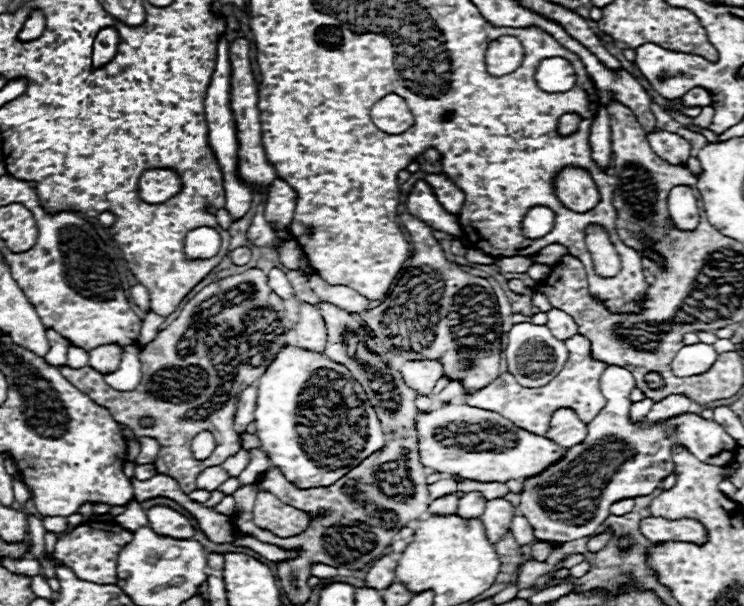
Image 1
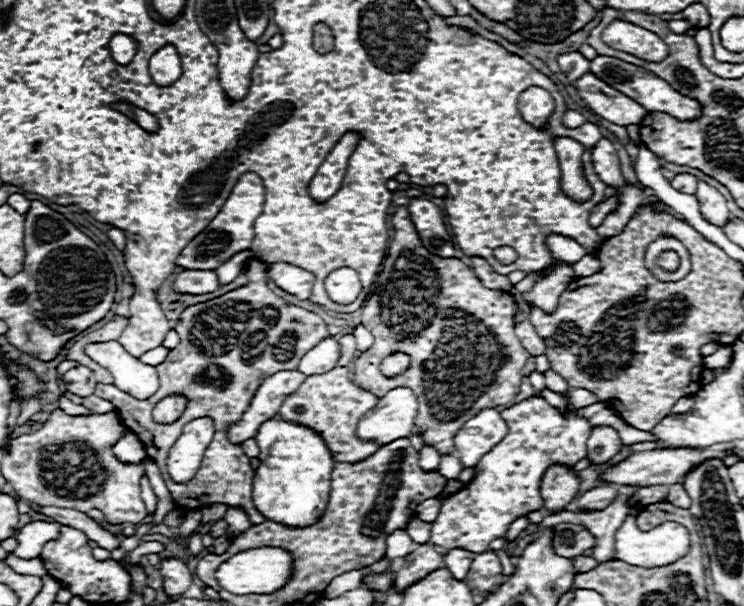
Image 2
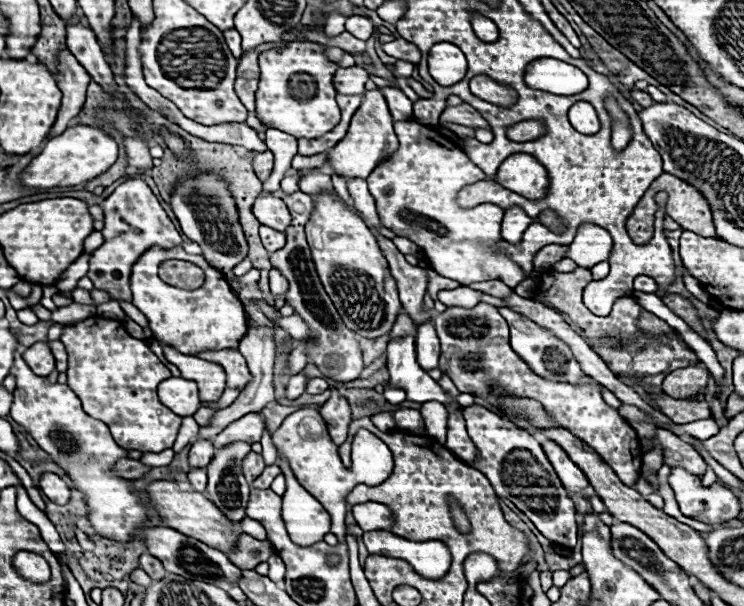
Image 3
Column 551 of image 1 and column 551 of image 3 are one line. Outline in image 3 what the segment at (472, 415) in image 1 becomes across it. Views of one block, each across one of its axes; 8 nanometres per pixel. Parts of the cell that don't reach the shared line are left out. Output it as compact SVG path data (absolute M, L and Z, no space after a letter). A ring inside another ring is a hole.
M542 440L540 444L542 444L542 448L544 448L544 452L546 452L548 460L550 460L550 464L554 466L558 478L562 480L564 488L570 494L580 492L586 486L590 486L590 482L586 480L584 472L580 468L576 468L576 464L572 464L572 460L568 458L568 454L564 454L560 446L556 446L552 440Z

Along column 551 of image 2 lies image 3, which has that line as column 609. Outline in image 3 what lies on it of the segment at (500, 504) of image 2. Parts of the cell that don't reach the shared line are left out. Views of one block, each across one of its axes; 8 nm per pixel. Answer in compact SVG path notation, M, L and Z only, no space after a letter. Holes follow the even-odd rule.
M480 302L476 308L446 308L434 318L434 326L442 344L438 368L454 382L460 392L476 394L498 410L502 410L502 398L496 392L498 388L502 388L508 396L526 396L540 402L548 416L560 424L560 428L566 428L576 438L584 440L584 444L594 448L624 484L634 486L642 468L640 438L636 430L618 414L618 410L602 400L598 384L592 382L570 386L536 376L528 364L520 360L520 356L516 356L516 352L510 348L508 324L492 304Z

